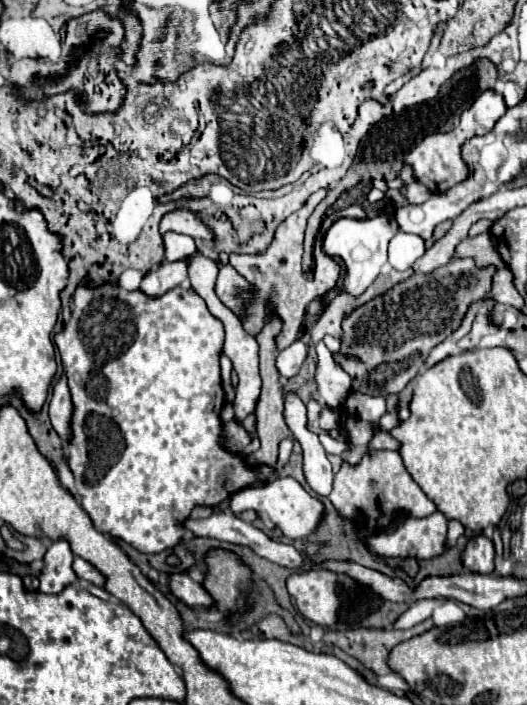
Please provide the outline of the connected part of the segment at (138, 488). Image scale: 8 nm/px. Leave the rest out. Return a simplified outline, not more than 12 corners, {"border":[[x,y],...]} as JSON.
{"border":[[73,293],[55,345],[93,527],[143,553],[289,461],[223,445],[223,323]]}

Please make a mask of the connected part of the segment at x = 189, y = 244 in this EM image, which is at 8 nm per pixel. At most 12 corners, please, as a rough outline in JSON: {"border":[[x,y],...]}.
{"border":[[167,231],[163,235],[165,261],[191,257],[193,237]]}

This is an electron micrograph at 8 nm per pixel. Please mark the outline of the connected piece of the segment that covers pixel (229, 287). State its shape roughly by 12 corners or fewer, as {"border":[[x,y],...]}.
{"border":[[215,263],[215,293],[243,321],[255,287],[231,263]]}

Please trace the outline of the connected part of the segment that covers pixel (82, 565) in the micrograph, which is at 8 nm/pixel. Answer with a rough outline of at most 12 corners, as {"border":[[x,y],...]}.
{"border":[[75,557],[73,571],[79,579],[103,587],[101,575],[91,563]]}

